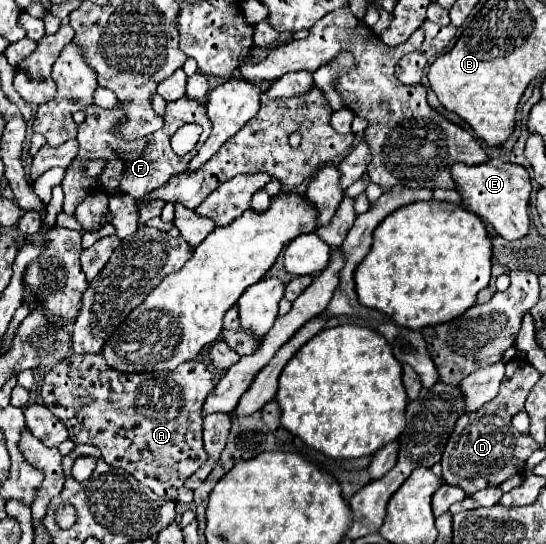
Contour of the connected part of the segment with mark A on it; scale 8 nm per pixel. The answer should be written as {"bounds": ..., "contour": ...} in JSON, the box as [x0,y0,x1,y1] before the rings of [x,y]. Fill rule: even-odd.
{"bounds":[42,353,214,501],"contour":[[[82,353],[82,355],[70,355],[66,357],[60,365],[54,365],[44,381],[42,381],[42,397],[44,397],[44,403],[52,409],[52,413],[66,425],[68,429],[68,435],[70,439],[80,445],[80,443],[90,443],[90,445],[96,445],[100,451],[102,451],[102,459],[114,467],[122,467],[124,471],[132,473],[142,485],[150,487],[152,491],[156,491],[156,495],[164,497],[164,499],[172,499],[176,501],[176,489],[206,461],[206,453],[204,453],[204,441],[202,441],[202,405],[206,401],[206,397],[212,393],[214,389],[214,381],[212,381],[212,373],[208,371],[208,367],[196,359],[188,361],[188,363],[182,363],[180,367],[176,367],[174,371],[168,371],[168,373],[120,373],[120,371],[114,371],[106,365],[106,361],[100,357],[100,355],[90,355],[90,353]]]}

